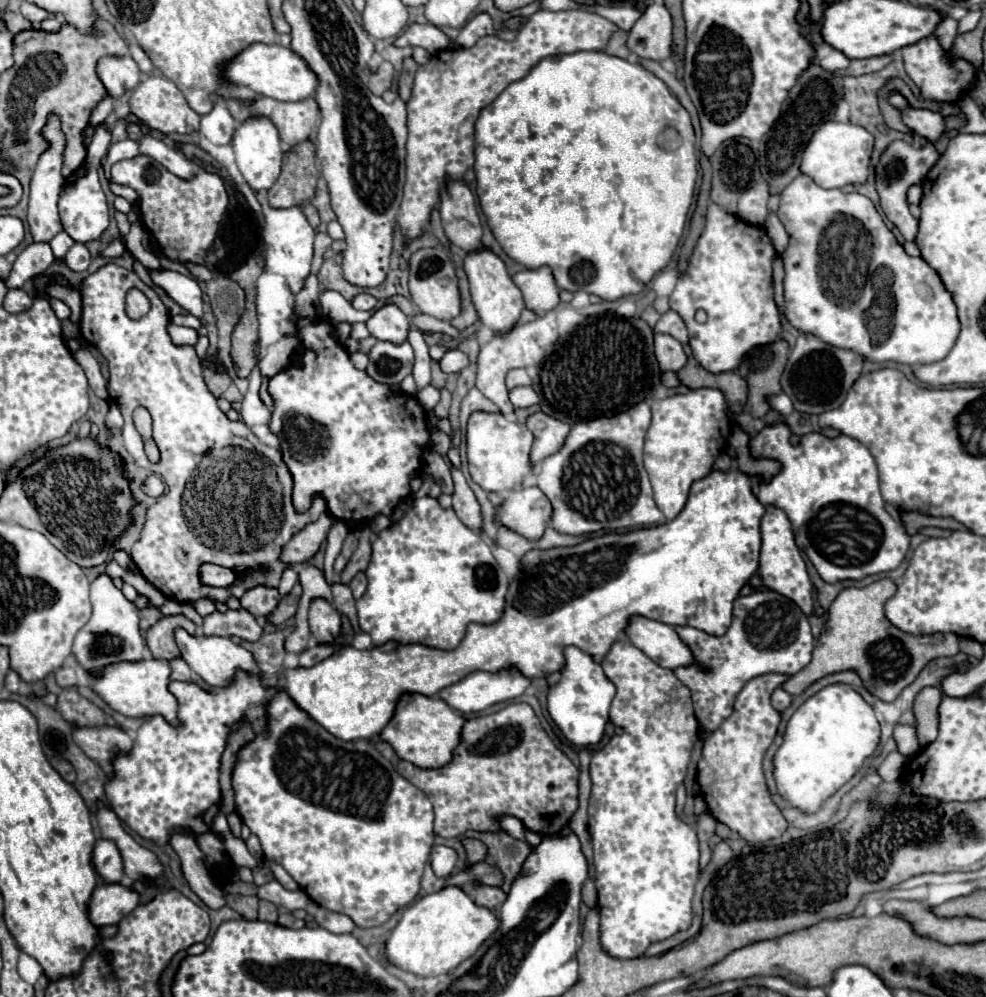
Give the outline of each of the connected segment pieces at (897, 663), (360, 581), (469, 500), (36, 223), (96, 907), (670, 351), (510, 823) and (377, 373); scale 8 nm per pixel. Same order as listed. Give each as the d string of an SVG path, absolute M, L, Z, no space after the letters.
M883 578L865 588L843 588L827 612L827 624L823 634L819 636L813 660L797 674L793 674L783 688L797 696L815 680L843 670L855 670L865 688L883 702L893 702L905 686L909 686L923 666L939 656L955 656L959 652L959 636L957 634L933 634L933 636L915 636L903 632L889 624L883 614L885 602L897 592L893 580Z
M359 572L359 574L351 580L349 588L351 588L351 592L353 592L355 598L361 598L361 596L365 594L365 590L367 590L367 578L365 578L365 574Z
M451 468L453 470L453 482L455 482L455 492L453 492L453 510L457 512L459 520L479 532L483 530L483 516L481 516L481 506L473 494L473 490L469 488L467 480L463 478L463 474L457 470L457 468Z
M51 144L51 148L39 158L31 180L29 196L29 226L35 242L49 242L55 234L63 230L57 200L63 186L61 174L61 144Z
M99 882L89 902L89 918L95 926L117 924L139 904L137 892L129 892L123 882Z
M667 334L655 336L655 356L661 370L679 372L687 364L687 354L681 342L677 342L673 336L667 336Z
M503 816L503 818L501 818L501 828L503 828L507 834L511 834L513 838L525 840L523 824L521 824L517 818L513 818L513 816Z
M381 340L369 352L367 374L377 382L397 384L407 374L411 374L411 368L413 368L413 348L407 340L405 344L389 344Z

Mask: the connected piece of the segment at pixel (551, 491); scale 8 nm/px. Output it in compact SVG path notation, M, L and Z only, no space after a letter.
M647 402L635 404L633 408L615 414L611 418L595 418L571 426L565 444L559 452L547 456L537 466L537 488L553 504L551 526L563 534L589 534L589 532L613 532L633 526L649 526L661 520L661 510L653 500L653 490L643 468L643 440L651 424L651 408Z

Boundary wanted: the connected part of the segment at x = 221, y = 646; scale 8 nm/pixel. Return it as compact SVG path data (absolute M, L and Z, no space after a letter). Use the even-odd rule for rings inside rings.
M175 630L175 640L177 646L181 650L183 660L189 664L189 668L201 676L209 686L213 688L225 688L225 684L229 684L229 680L233 680L233 672L237 672L237 668L241 668L243 672L255 672L257 670L257 662L253 658L253 654L249 650L245 650L241 644L233 642L231 638L219 638L219 636L189 636L185 630Z

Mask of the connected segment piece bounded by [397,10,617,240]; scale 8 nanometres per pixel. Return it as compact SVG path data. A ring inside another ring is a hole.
M539 10L523 24L513 42L483 36L471 48L443 50L433 54L427 64L419 66L413 94L407 102L407 182L401 214L397 218L397 226L405 238L413 240L425 230L429 214L439 202L439 190L445 176L459 180L465 170L473 166L475 122L481 108L489 106L511 82L521 80L539 60L579 50L603 50L615 30L617 26L613 22L607 22L593 12Z

